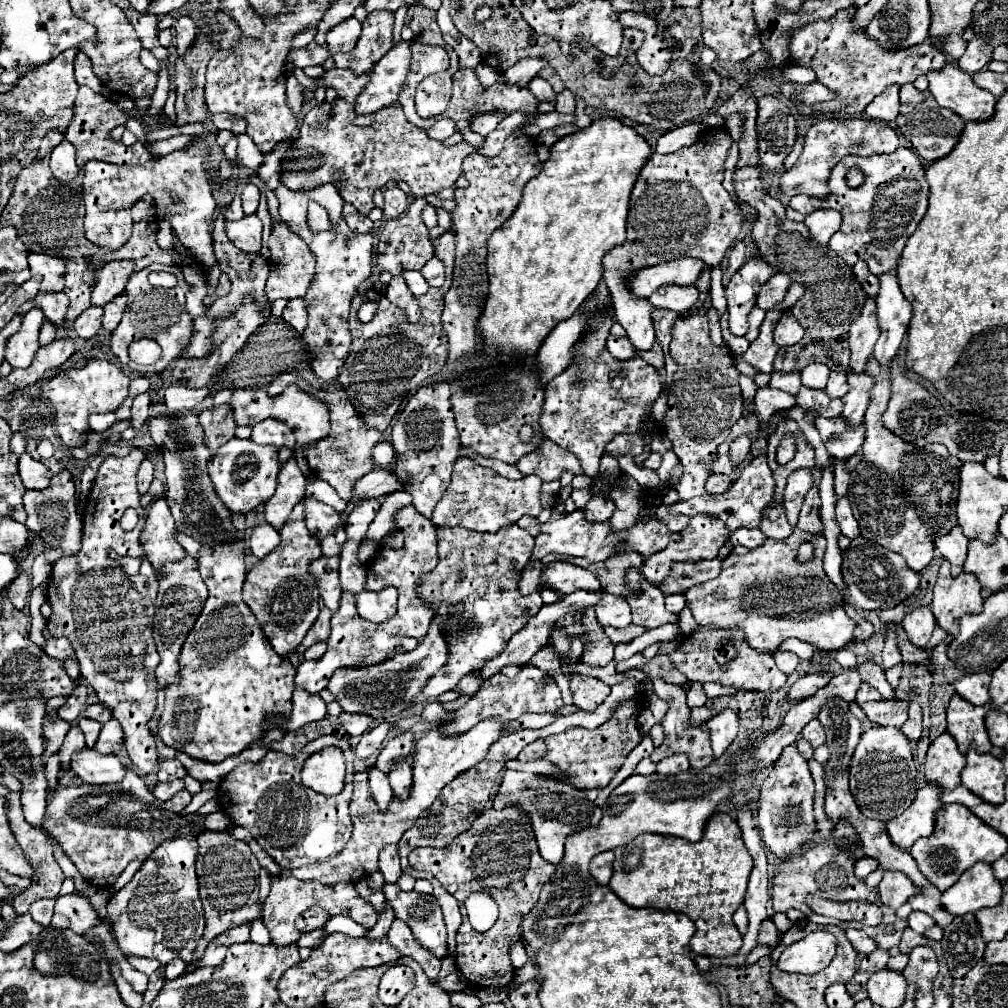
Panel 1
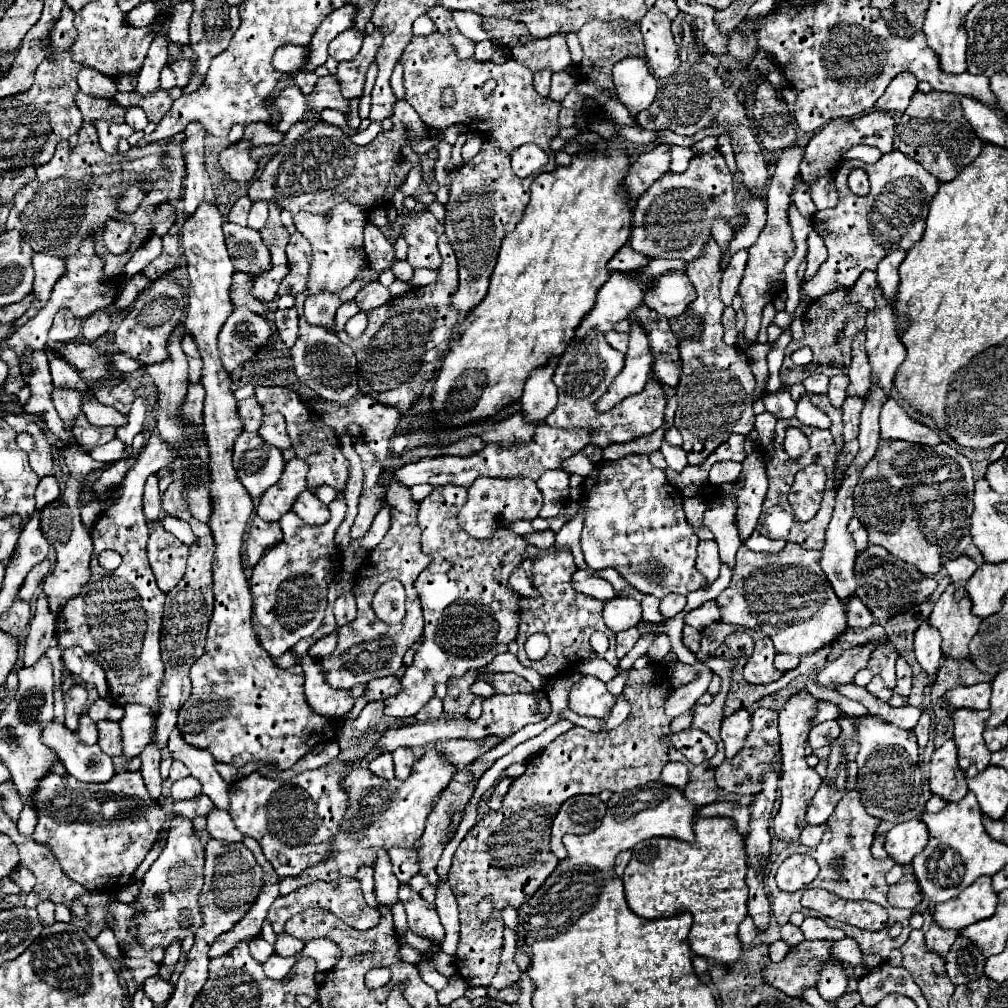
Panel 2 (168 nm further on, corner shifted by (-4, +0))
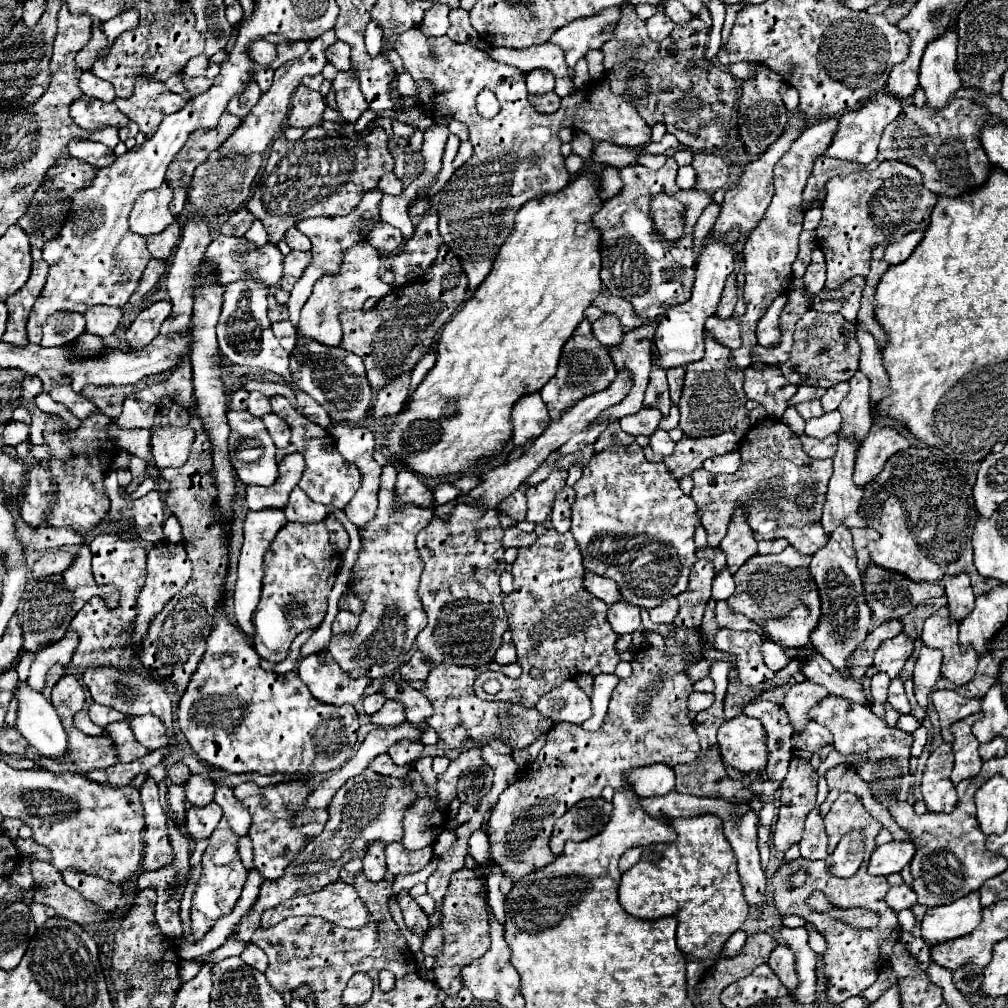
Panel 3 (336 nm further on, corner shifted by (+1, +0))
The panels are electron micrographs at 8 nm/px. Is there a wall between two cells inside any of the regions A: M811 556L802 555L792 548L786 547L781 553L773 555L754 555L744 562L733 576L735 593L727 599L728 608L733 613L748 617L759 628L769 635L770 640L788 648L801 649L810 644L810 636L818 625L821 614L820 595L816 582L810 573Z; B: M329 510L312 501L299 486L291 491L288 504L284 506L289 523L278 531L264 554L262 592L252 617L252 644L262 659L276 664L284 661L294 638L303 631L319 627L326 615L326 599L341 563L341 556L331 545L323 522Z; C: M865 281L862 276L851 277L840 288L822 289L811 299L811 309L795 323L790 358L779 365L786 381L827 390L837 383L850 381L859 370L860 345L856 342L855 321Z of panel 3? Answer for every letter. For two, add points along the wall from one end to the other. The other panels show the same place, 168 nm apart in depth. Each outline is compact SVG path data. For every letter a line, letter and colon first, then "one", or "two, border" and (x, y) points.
A: one
B: two, border (289, 522), (306, 523), (322, 522)
C: two, border (811, 308), (837, 312), (854, 322)

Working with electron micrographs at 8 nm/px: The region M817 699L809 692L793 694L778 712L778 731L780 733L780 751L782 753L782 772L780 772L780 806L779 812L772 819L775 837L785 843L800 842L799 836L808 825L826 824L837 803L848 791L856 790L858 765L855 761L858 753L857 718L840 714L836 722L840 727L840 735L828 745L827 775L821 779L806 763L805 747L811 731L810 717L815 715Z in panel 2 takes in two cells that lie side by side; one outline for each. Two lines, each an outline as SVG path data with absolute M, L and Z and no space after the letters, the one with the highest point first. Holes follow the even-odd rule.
M809 692L793 694L783 708L778 712L778 731L780 733L780 751L782 753L782 772L780 772L780 806L779 812L772 819L772 829L775 837L785 843L800 842L799 836L805 827L807 809L810 801L815 797L817 790L822 785L822 779L815 769L806 763L805 747L808 744L808 735L811 731L810 717L815 715L817 699Z
M840 714L836 722L840 727L840 735L828 745L830 752L827 756L827 775L822 779L821 787L819 787L815 797L810 801L806 814L808 825L826 824L841 798L848 791L856 790L858 774L858 765L855 761L858 753L857 718L847 714Z

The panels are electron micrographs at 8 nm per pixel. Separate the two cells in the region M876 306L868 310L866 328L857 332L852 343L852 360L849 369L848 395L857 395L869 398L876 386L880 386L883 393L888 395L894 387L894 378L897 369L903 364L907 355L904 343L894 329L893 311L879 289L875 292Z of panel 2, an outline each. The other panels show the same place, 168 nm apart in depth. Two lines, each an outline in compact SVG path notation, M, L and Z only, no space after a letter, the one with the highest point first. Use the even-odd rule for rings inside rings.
M879 289L875 292L876 306L874 309L868 310L866 318L866 340L865 347L867 358L871 370L870 386L866 398L870 397L876 386L880 386L883 393L888 395L891 388L894 387L894 378L897 369L903 364L907 355L904 343L901 341L898 333L894 329L893 311Z
M866 328L857 332L852 343L852 360L849 369L849 385L847 386L848 395L857 395L866 398L866 393L870 386L871 370L867 358L866 347Z

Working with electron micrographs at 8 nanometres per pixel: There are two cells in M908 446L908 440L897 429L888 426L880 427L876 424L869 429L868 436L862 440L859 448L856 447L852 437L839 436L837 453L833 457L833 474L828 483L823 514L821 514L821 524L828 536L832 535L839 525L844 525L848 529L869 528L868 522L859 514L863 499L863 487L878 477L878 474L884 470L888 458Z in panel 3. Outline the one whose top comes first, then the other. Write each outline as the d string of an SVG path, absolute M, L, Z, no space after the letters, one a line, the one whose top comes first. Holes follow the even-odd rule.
M873 424L859 448L855 459L853 480L863 488L878 477L888 458L908 448L909 442L895 428Z
M840 435L837 440L837 453L833 457L833 474L828 483L823 514L821 514L821 524L824 526L824 532L828 536L832 535L839 525L844 525L848 529L869 528L868 522L859 514L863 499L863 488L857 487L853 480L856 454L857 447L854 439L846 435Z

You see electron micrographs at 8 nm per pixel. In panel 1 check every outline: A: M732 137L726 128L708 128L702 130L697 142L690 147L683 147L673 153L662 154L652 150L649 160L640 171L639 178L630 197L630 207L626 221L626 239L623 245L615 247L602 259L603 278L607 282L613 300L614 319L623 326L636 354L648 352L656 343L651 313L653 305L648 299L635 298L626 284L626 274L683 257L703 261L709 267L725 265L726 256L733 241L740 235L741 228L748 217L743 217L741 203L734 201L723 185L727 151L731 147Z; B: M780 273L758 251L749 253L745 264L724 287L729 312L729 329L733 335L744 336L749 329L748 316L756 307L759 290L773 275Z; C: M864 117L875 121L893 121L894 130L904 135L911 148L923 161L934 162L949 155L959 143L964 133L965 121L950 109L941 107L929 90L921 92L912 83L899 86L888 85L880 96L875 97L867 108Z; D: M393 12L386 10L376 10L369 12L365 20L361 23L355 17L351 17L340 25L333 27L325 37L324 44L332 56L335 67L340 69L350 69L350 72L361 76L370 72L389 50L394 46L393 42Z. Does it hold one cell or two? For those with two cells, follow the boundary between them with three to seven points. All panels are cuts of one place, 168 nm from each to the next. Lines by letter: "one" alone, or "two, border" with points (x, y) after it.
A: one
B: one
C: two, border (901, 86), (899, 90), (899, 112), (894, 121)
D: two, border (362, 24), (354, 47), (348, 52), (331, 55)

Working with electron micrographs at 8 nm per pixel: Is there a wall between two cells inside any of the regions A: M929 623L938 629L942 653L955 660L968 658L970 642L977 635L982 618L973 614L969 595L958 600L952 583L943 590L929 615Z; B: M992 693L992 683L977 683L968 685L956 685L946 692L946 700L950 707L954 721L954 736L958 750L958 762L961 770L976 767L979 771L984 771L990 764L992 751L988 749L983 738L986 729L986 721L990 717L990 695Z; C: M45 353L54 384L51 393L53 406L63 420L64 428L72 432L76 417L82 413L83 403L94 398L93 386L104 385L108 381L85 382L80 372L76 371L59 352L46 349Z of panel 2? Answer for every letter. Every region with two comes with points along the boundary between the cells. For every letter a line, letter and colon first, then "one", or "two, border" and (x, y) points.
A: one
B: two, border (989, 709), (960, 707), (951, 711)
C: two, border (88, 382), (85, 391), (72, 386), (54, 386)

